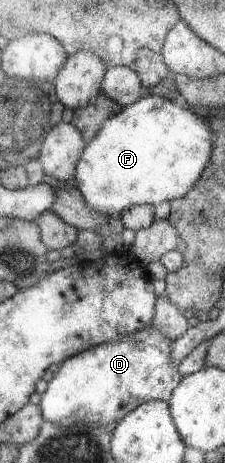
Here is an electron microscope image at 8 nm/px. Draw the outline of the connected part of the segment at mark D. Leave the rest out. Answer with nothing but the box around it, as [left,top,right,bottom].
[40,326,182,428]

